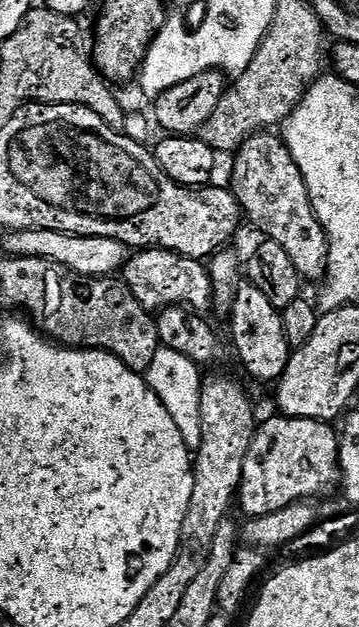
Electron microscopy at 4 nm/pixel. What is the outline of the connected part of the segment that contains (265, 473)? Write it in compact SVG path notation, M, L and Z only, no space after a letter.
M274 415L267 422L260 424L255 430L255 438L251 441L249 455L245 455L245 467L239 484L238 508L247 512L248 518L260 517L273 511L281 511L281 507L289 507L298 501L315 499L322 489L338 482L341 477L339 468L340 434L331 430L332 426L325 421L316 421L314 417L284 417Z

